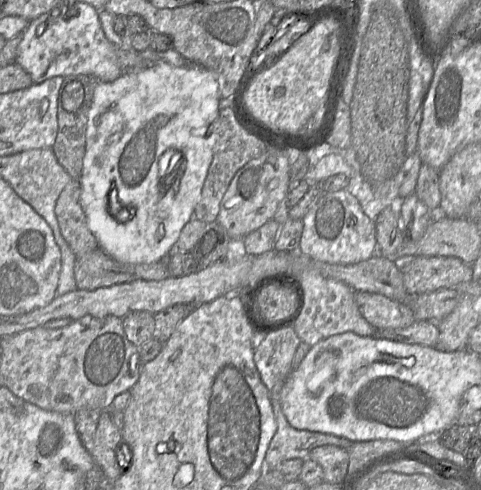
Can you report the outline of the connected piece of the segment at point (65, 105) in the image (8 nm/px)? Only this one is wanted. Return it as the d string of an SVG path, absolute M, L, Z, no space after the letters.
M90 74L64 77L57 100L58 131L51 148L57 161L72 179L80 178L86 147L88 113L93 102L94 91L101 80Z

